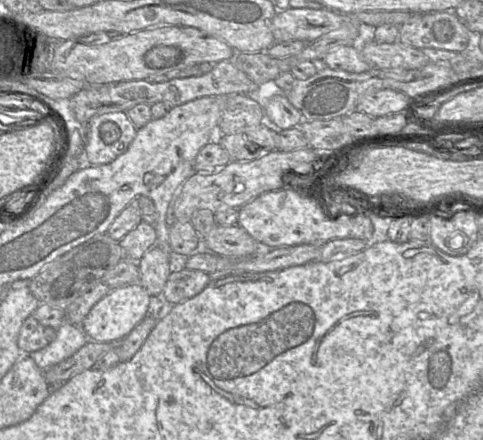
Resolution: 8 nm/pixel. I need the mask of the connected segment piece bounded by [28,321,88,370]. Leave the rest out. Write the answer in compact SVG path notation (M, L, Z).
M65 321L56 329L55 338L46 347L28 355L40 369L46 370L72 356L87 341L88 338L80 326Z

